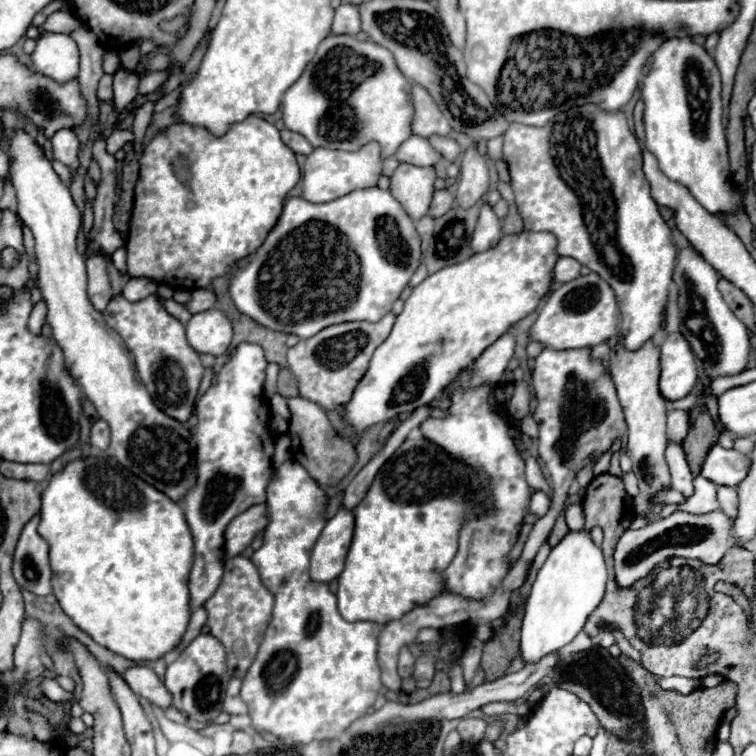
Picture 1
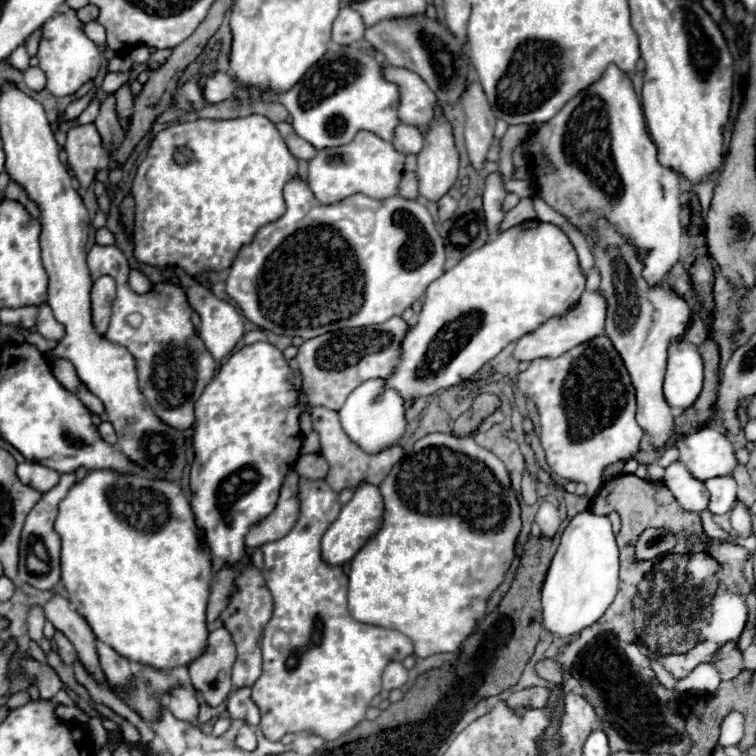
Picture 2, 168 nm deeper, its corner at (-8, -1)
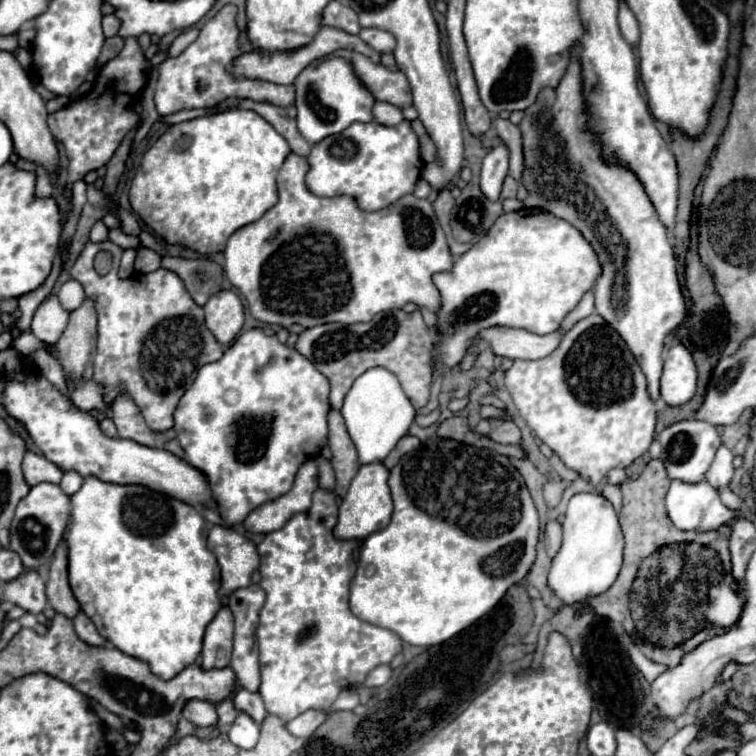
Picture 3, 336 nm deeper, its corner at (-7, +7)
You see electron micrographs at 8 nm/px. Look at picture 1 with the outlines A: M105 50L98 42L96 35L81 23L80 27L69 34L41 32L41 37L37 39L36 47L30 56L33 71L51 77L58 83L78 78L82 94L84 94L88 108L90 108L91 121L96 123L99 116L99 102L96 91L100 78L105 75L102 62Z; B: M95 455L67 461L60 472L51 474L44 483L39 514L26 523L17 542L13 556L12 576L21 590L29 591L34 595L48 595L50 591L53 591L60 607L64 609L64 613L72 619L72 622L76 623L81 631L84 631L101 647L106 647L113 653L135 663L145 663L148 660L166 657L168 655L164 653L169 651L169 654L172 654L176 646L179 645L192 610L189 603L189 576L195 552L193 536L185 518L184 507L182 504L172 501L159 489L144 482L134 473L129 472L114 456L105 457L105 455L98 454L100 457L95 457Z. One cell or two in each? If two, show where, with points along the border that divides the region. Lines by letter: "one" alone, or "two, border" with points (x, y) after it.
A: two, border (69, 33), (78, 49), (77, 77)
B: two, border (39, 514), (36, 530), (48, 546), (48, 564), (51, 571), (50, 586), (52, 590)

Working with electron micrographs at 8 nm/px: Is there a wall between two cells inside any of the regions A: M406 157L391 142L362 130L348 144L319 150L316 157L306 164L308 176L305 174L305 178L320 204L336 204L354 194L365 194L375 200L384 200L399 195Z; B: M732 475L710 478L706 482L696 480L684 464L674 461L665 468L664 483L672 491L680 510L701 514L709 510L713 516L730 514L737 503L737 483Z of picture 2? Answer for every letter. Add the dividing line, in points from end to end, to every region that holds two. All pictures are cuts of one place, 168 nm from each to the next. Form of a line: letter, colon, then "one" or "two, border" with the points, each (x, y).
A: one
B: two, border (704, 483), (708, 493), (707, 509)

